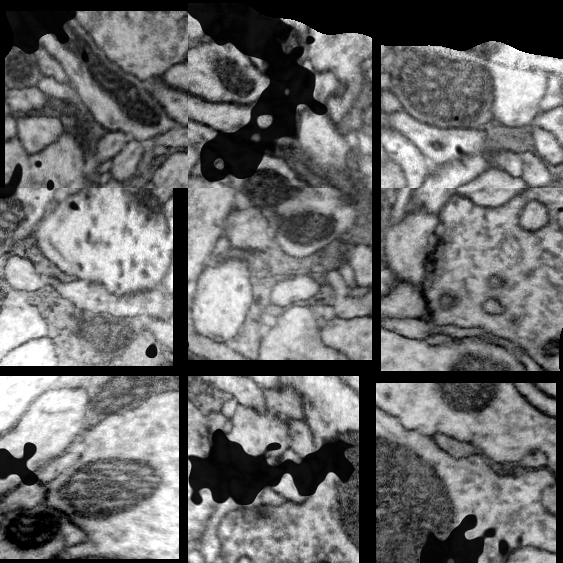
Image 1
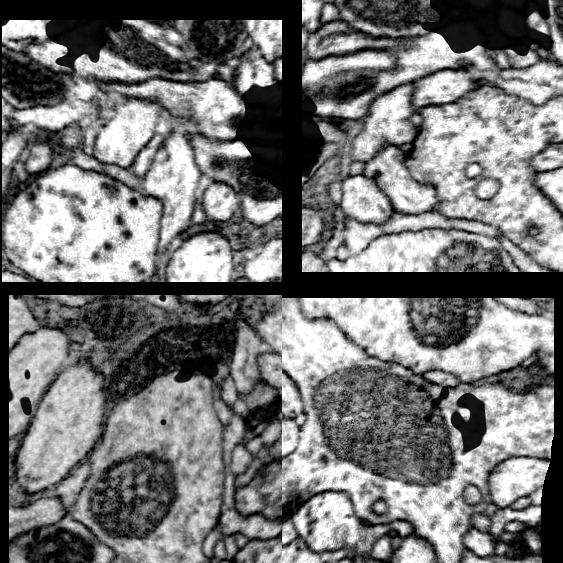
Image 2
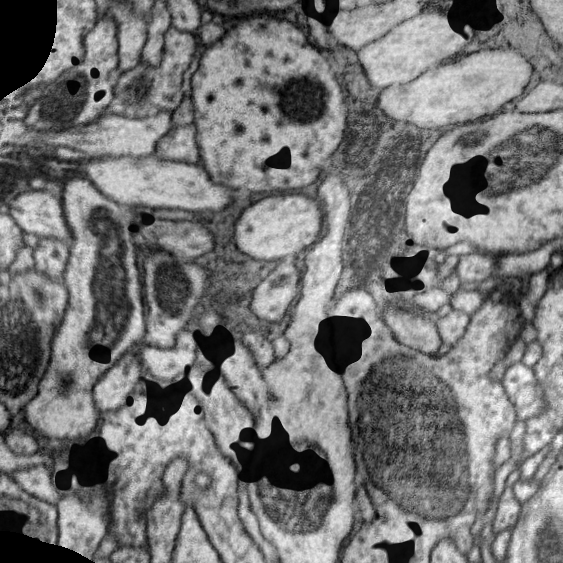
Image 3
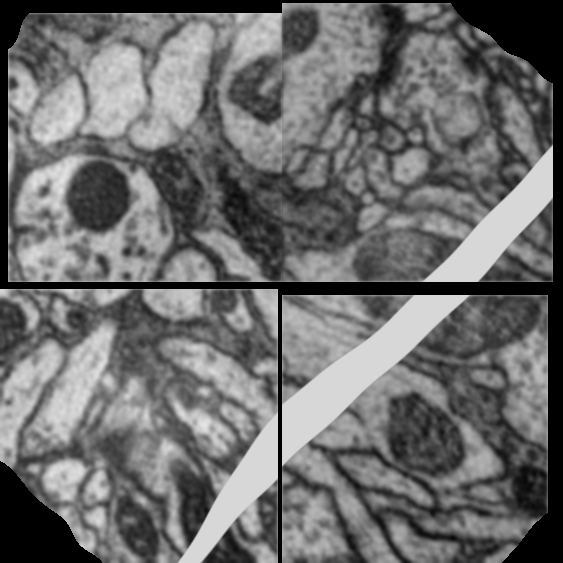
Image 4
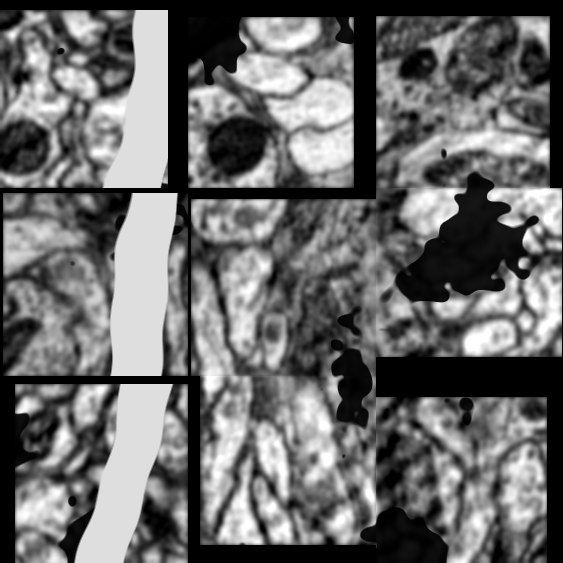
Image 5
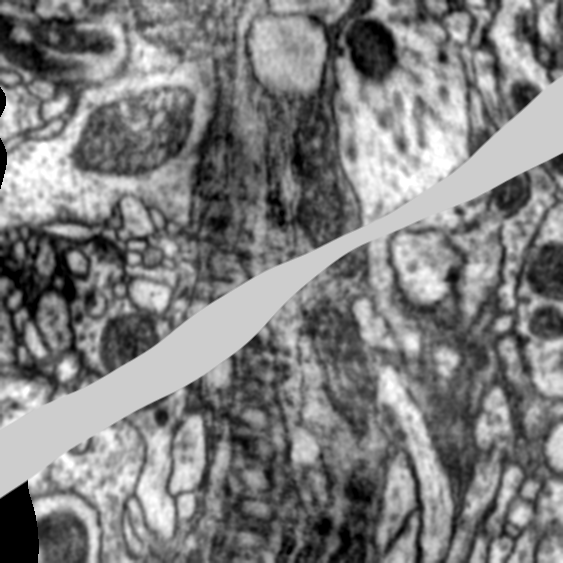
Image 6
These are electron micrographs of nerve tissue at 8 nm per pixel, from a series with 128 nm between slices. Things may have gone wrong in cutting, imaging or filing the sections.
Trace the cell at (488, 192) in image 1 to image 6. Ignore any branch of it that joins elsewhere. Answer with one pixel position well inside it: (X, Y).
(559, 282)

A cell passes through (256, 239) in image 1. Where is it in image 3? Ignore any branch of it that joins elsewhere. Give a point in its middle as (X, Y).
(185, 240)

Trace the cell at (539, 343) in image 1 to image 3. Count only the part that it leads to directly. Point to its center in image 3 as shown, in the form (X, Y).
(135, 444)

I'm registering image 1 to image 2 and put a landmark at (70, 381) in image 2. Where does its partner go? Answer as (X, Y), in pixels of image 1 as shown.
(69, 385)

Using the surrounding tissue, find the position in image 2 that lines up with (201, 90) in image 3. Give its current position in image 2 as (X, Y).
(84, 169)

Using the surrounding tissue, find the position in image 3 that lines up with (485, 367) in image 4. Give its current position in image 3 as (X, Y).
(381, 503)

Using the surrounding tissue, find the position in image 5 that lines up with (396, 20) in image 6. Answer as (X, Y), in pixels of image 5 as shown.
(211, 116)

